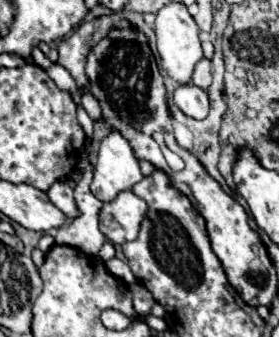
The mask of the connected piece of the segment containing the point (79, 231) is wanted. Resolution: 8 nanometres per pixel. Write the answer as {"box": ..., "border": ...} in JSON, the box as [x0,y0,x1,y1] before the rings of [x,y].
{"box":[50,153,106,255],"border":[[[82,153],[78,167],[84,169],[82,179],[74,189],[74,197],[80,209],[80,217],[74,219],[64,229],[54,229],[50,235],[56,239],[58,245],[70,245],[74,249],[82,249],[86,255],[96,255],[104,245],[106,237],[100,231],[100,209],[102,203],[92,195],[90,181],[92,181],[92,165],[86,153]]]}

